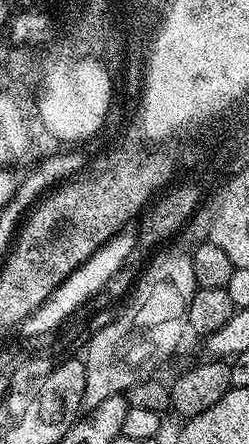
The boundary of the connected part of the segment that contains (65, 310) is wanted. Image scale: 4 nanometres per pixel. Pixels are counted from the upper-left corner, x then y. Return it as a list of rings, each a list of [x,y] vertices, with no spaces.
[[[117,231],[116,234],[109,237],[107,241],[100,245],[79,268],[75,269],[74,272],[72,272],[54,292],[50,293],[50,295],[39,304],[38,308],[33,310],[29,317],[26,318],[24,324],[24,334],[26,337],[34,338],[34,336],[46,334],[56,327],[56,329],[59,329],[80,305],[91,299],[91,297],[99,291],[101,286],[103,286],[104,282],[131,259],[137,245],[138,236],[129,231]]]

